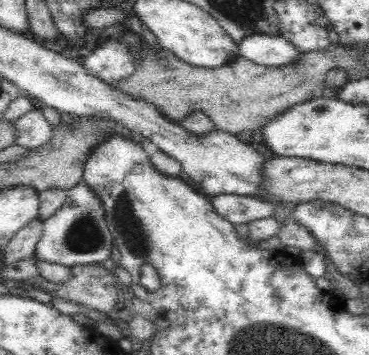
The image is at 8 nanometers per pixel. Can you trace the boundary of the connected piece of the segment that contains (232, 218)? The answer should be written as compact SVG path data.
M221 194L211 201L216 213L227 219L232 225L251 224L255 220L273 218L277 212L277 204L262 201L253 196Z

